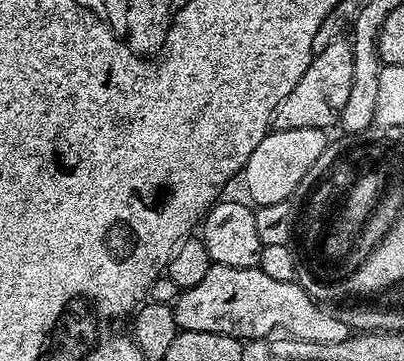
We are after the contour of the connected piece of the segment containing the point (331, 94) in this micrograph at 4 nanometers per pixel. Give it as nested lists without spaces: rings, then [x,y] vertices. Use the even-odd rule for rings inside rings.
[[[345,38],[337,39],[328,49],[317,52],[304,69],[304,77],[296,81],[296,89],[276,105],[272,127],[275,131],[284,129],[320,129],[326,131],[337,124],[351,92],[353,71],[353,49]]]

